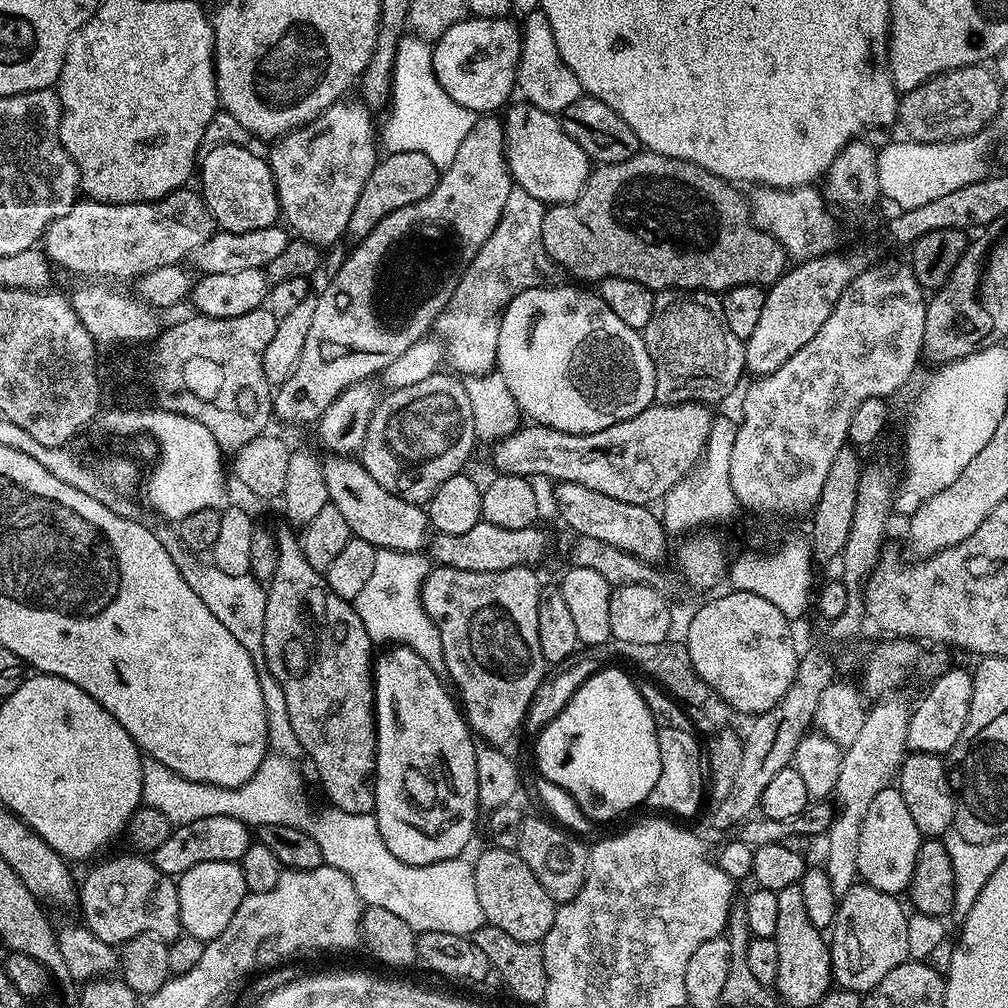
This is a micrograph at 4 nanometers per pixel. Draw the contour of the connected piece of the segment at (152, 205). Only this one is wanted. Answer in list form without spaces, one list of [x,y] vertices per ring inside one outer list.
[[[185,186],[160,200],[137,204],[77,203],[62,218],[50,222],[42,237],[42,251],[57,269],[76,272],[81,260],[108,276],[129,278],[181,263],[217,231],[203,195],[190,189]]]

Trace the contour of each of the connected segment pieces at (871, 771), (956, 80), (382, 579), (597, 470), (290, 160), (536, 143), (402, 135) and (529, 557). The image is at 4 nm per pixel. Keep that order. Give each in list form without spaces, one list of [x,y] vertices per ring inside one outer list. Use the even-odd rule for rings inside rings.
[[[884,694],[876,705],[868,708],[866,722],[862,722],[862,731],[858,733],[858,738],[855,742],[850,742],[848,748],[843,749],[842,770],[838,770],[838,782],[834,793],[838,811],[826,833],[826,841],[828,840],[826,871],[838,894],[847,892],[857,883],[858,838],[862,834],[866,810],[870,810],[870,802],[874,802],[878,790],[886,790],[897,779],[900,763],[904,761],[909,751],[906,726],[910,726],[912,708],[902,697],[888,695],[892,694]]]
[[[972,64],[969,68],[956,68],[953,72],[944,72],[940,76],[933,76],[922,86],[903,93],[899,97],[900,110],[898,113],[899,127],[904,127],[903,135],[909,140],[917,140],[923,144],[937,144],[943,140],[960,140],[963,136],[974,136],[983,132],[991,120],[995,121],[1000,115],[1002,84],[997,79],[991,67]]]
[[[379,549],[374,558],[374,570],[371,571],[366,586],[358,590],[354,607],[358,618],[362,618],[362,626],[366,626],[366,634],[370,634],[373,645],[413,648],[431,668],[440,670],[444,666],[442,638],[426,614],[420,597],[429,571],[430,560],[427,555]]]
[[[656,402],[642,414],[594,434],[566,434],[529,423],[491,445],[492,464],[502,476],[549,476],[552,482],[581,484],[598,490],[598,494],[610,494],[618,502],[652,506],[699,463],[710,438],[713,417],[713,409],[703,402]]]
[[[348,99],[335,100],[325,112],[310,122],[279,137],[269,147],[273,148],[266,152],[272,176],[276,179],[283,223],[299,239],[310,242],[321,250],[327,250],[331,244],[345,239],[344,231],[350,222],[350,214],[354,214],[354,202],[358,202],[358,194],[362,194],[362,186],[366,186],[366,178],[370,178],[378,159],[378,128],[377,125],[376,128],[372,125],[373,109],[363,99]]]
[[[527,102],[519,103],[513,103],[502,116],[504,156],[515,187],[526,190],[526,194],[538,198],[545,206],[574,202],[588,181],[588,155],[582,146],[578,146],[578,142],[574,142],[574,138],[570,138],[570,134],[566,134],[553,113],[538,110]]]
[[[405,34],[396,43],[392,79],[390,81],[390,107],[388,121],[382,124],[382,144],[388,152],[417,152],[426,154],[430,162],[441,170],[454,162],[458,146],[476,125],[477,113],[466,106],[458,106],[438,82],[432,65],[432,44],[420,36]]]
[[[481,519],[466,534],[436,534],[430,540],[430,556],[437,565],[471,572],[501,572],[510,568],[536,566],[548,552],[548,536],[540,526],[506,530]]]

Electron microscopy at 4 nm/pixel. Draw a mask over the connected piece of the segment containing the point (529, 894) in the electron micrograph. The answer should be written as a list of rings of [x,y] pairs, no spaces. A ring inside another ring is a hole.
[[[485,847],[485,852],[474,860],[472,873],[478,890],[478,902],[482,906],[485,921],[498,930],[506,930],[510,938],[535,944],[543,941],[556,917],[557,905],[546,890],[534,878],[530,866],[522,862],[519,852],[510,848]]]

